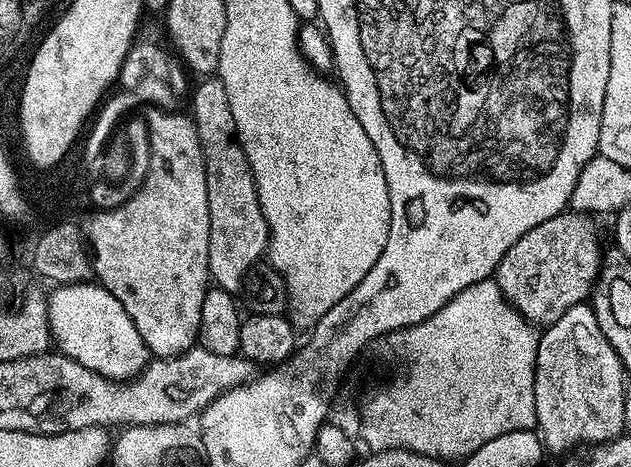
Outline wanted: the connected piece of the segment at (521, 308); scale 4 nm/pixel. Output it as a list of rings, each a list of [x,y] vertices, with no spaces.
[[[566,210],[555,218],[547,218],[547,222],[539,222],[535,230],[527,230],[507,254],[499,262],[495,279],[499,290],[505,295],[505,302],[510,304],[523,319],[534,326],[548,326],[576,304],[586,303],[590,299],[600,270],[603,245],[597,237],[597,228],[592,215]]]

